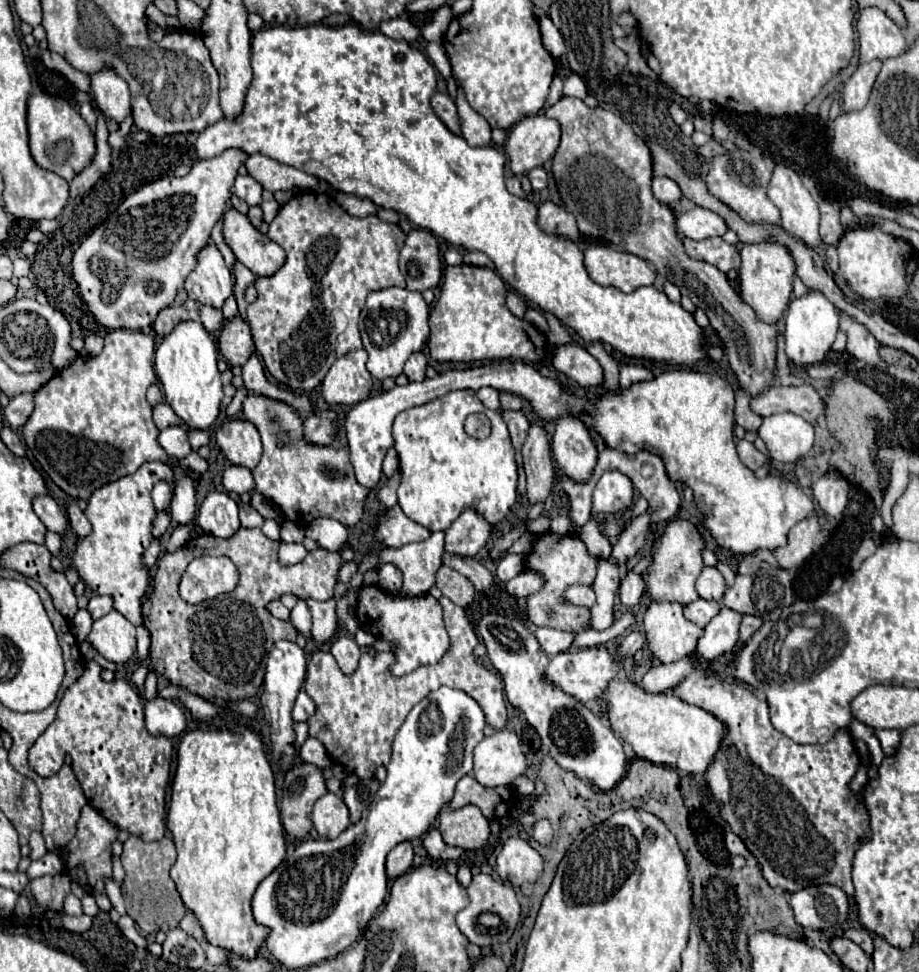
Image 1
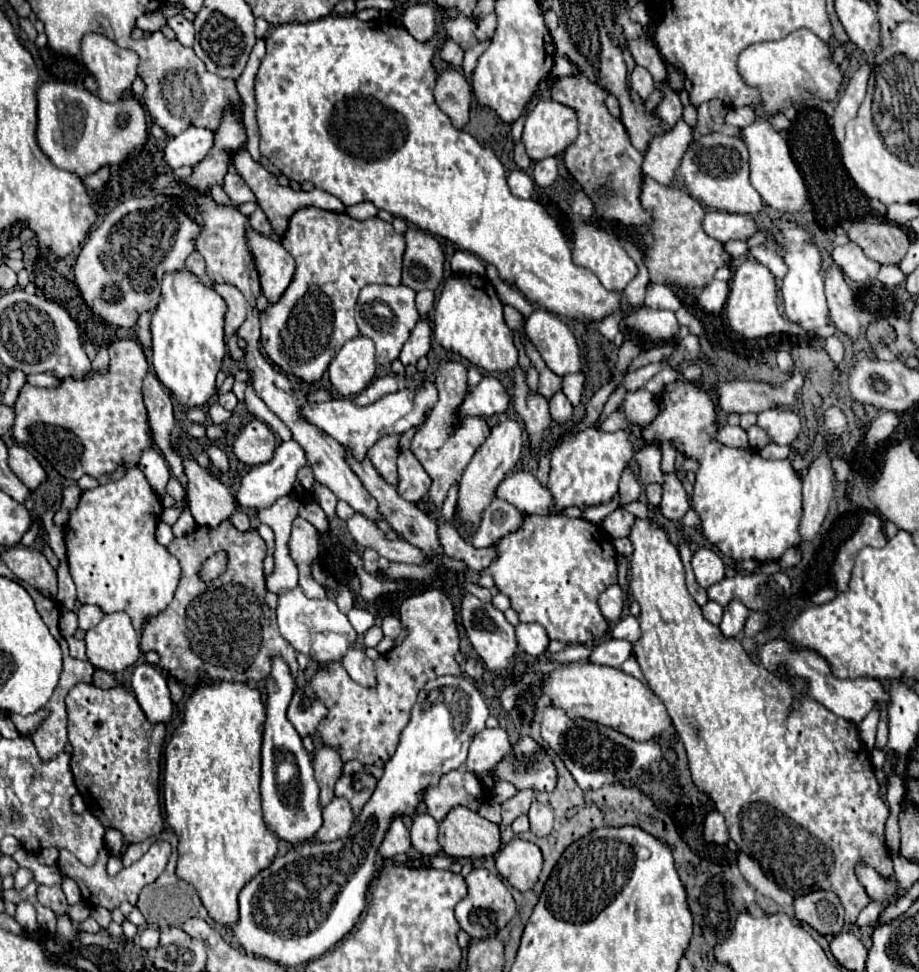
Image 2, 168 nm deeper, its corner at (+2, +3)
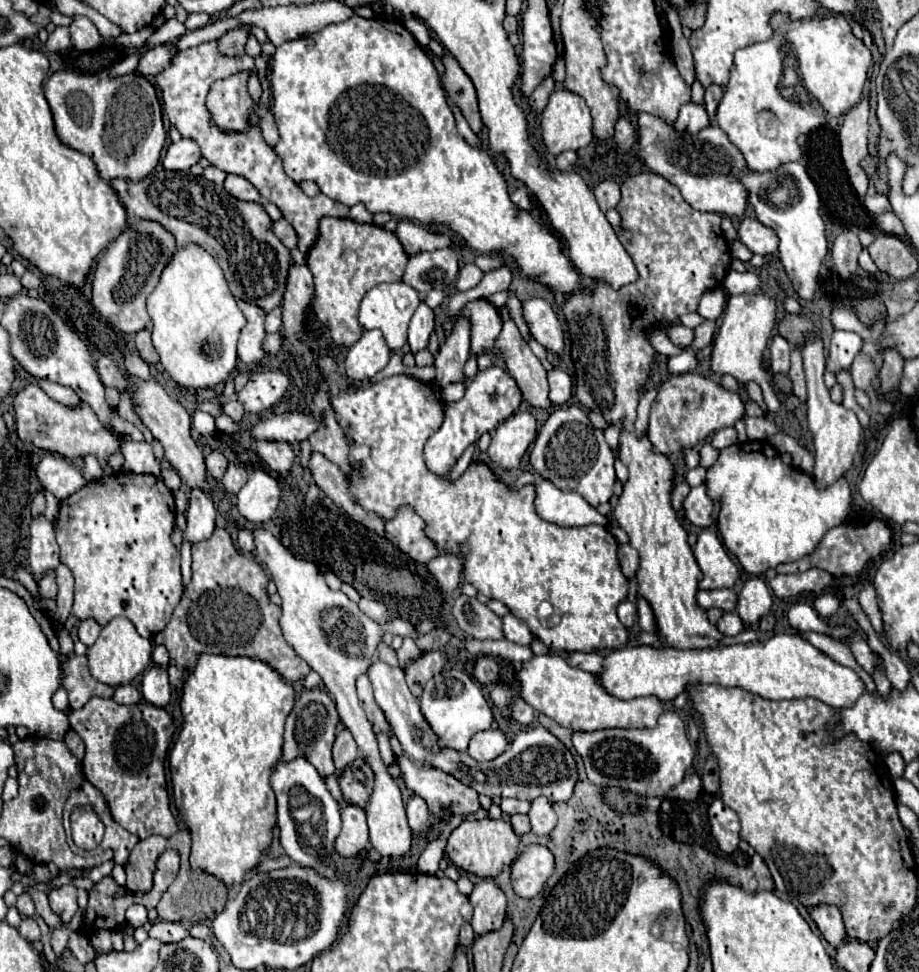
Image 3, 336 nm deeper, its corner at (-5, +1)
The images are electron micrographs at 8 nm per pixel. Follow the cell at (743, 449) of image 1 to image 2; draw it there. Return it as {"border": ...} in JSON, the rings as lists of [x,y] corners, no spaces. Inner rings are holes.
{"border":[[[719,427],[717,439],[729,447],[737,447],[737,449],[749,449],[749,441],[747,441],[747,431],[741,427]]]}

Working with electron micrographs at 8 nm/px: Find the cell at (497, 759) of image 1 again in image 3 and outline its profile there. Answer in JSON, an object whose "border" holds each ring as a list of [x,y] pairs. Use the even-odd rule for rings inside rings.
{"border":[[[500,729],[480,731],[472,737],[468,745],[468,755],[476,761],[490,761],[490,759],[496,759],[506,749],[506,745],[508,741]]]}

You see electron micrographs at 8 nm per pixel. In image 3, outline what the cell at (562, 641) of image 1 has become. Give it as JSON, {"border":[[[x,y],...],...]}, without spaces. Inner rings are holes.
{"border":[[[510,613],[502,617],[502,633],[504,633],[504,639],[520,645],[530,645],[530,641],[534,639],[528,625]]]}

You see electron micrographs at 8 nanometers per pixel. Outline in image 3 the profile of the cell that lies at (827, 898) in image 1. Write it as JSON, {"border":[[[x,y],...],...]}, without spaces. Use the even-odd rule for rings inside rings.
{"border":[[[820,905],[820,907],[812,907],[810,915],[814,919],[814,923],[818,925],[820,933],[824,935],[824,939],[832,945],[838,947],[844,937],[846,937],[846,929],[844,929],[844,921],[842,921],[842,913],[838,911],[838,907],[832,905]]]}

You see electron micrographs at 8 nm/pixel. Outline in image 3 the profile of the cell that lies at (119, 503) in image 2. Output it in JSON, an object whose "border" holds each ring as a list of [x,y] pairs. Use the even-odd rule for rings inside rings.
{"border":[[[126,471],[90,481],[72,493],[72,497],[60,501],[54,529],[56,541],[60,545],[60,563],[64,563],[68,569],[76,569],[76,591],[72,607],[72,615],[76,619],[82,621],[92,617],[104,627],[110,619],[120,615],[130,619],[136,631],[148,639],[168,625],[172,611],[184,591],[180,575],[180,551],[170,539],[174,529],[174,515],[174,497],[162,479]]]}

